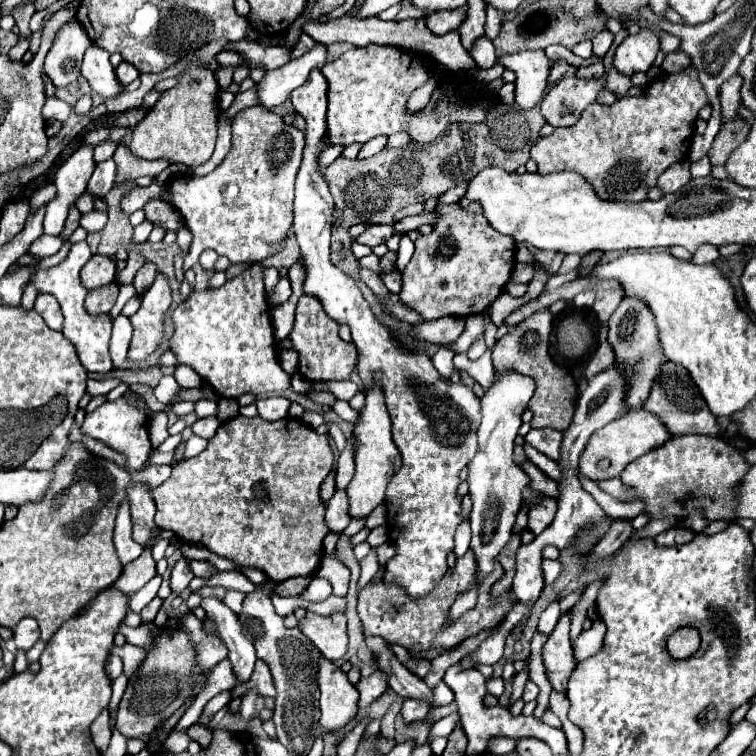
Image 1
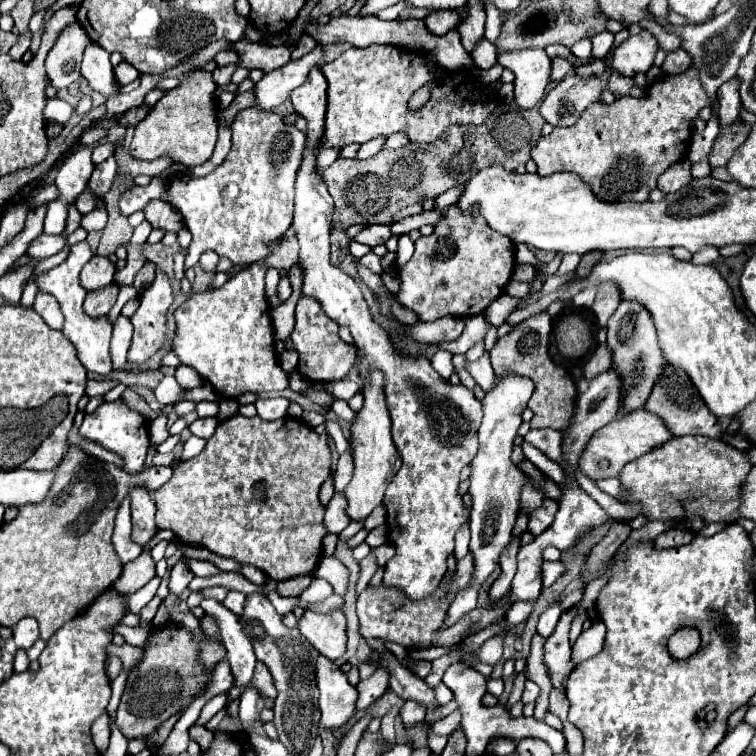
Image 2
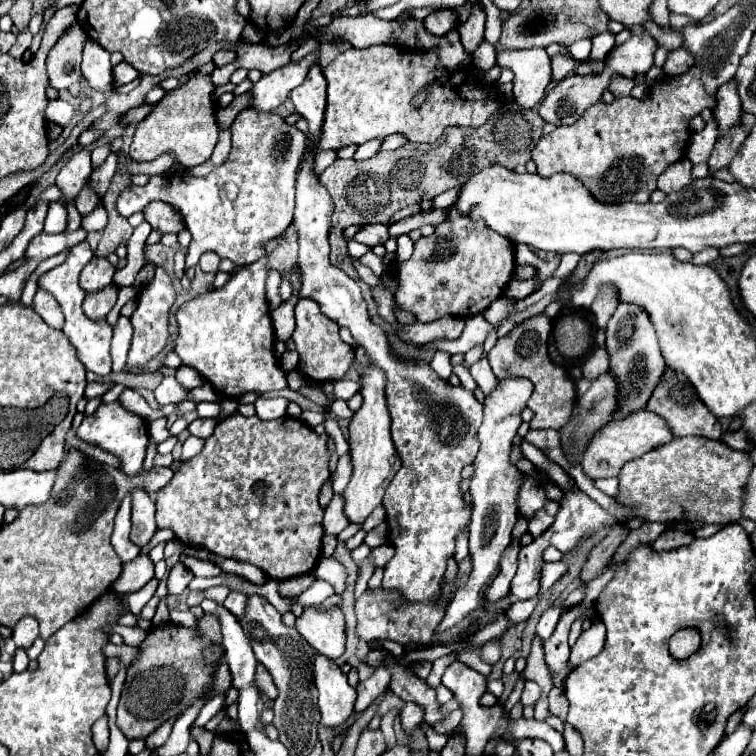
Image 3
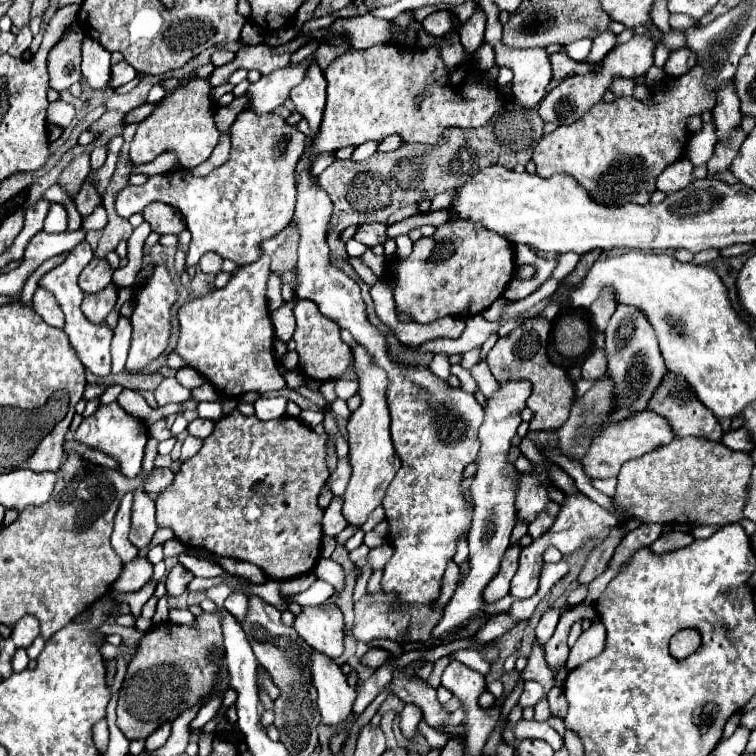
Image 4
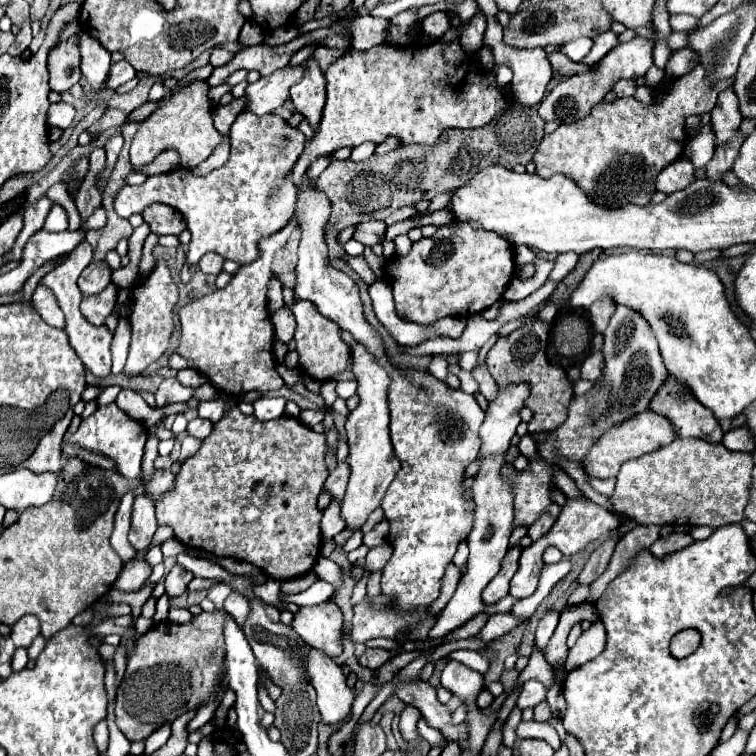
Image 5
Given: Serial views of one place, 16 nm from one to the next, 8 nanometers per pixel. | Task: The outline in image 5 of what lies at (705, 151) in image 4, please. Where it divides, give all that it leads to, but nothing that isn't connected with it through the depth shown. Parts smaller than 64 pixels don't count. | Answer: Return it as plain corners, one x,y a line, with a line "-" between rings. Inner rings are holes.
704,126
698,134
694,134
690,138
690,146
692,146
692,154
690,154
690,162
694,164
694,168
702,168
708,164
708,160
714,154
714,144
712,144
712,128

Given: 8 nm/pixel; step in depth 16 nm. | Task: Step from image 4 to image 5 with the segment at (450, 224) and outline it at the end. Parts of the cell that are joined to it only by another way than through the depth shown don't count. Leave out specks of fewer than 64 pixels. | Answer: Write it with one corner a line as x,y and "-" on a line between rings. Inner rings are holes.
456,220
452,224
440,226
434,236
420,238
412,244
412,252
406,258
392,258
386,264
386,274
392,280
396,312
406,316
416,324
432,324
444,316
472,316
490,308
504,294
508,282
514,278
514,248
496,232
484,232
484,228
474,228

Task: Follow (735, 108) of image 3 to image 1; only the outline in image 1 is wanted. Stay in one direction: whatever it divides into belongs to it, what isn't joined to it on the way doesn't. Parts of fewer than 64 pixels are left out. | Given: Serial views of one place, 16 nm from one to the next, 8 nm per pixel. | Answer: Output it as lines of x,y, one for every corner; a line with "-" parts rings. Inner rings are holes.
736,74
732,80
726,80
720,86
720,102
722,102
722,118
730,120
736,116
738,102
740,102
740,74

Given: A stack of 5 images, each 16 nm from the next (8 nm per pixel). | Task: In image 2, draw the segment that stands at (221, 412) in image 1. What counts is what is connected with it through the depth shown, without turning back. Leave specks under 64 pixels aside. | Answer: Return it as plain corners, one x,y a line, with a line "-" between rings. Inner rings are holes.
223,398
219,401
218,420
224,421
238,413
239,404
236,399

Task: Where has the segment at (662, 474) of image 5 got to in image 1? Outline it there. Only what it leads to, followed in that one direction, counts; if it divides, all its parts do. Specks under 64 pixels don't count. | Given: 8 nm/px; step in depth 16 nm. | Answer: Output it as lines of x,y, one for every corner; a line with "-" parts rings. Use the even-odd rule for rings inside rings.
678,436
654,448
652,452
630,462
620,474
626,486
636,488
636,496
646,502
646,510
652,518
676,516
686,518
694,510
702,510
708,520
734,520
734,488
748,470
748,462
740,452
724,438
714,436

